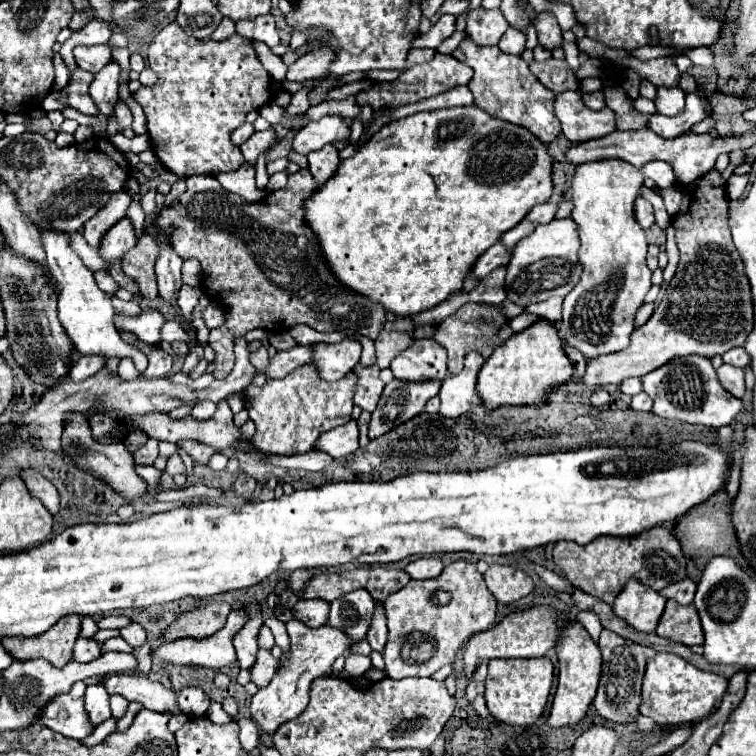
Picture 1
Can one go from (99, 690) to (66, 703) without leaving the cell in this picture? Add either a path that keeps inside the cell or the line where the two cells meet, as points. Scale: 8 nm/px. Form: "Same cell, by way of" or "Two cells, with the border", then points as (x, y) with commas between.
Two cells, with the border (87, 684), (87, 689), (84, 695), (85, 708), (87, 709), (87, 714), (89, 714), (90, 721), (93, 723), (93, 726), (96, 727)

